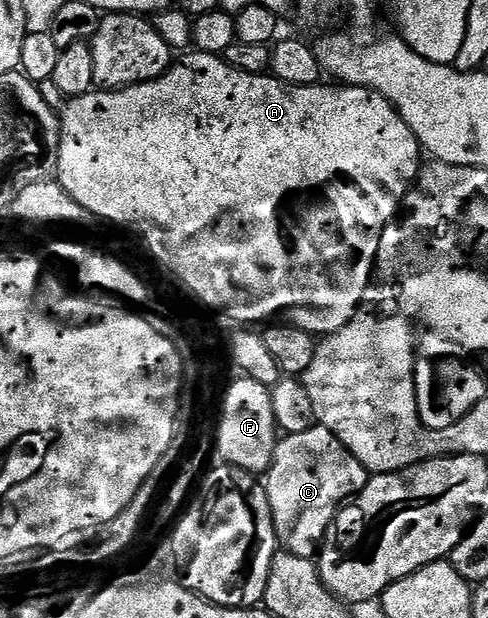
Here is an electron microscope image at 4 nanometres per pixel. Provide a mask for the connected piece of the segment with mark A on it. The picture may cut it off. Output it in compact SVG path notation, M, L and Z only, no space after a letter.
M198 50L192 51L183 60L183 64L176 63L167 69L164 76L157 77L156 80L142 80L140 84L130 84L127 88L116 88L114 90L92 90L86 92L84 96L72 96L66 101L67 109L61 112L61 131L59 133L59 166L57 169L57 179L59 185L63 187L71 197L81 205L92 209L93 213L100 219L107 219L110 222L117 222L121 218L129 218L135 226L145 224L151 228L147 232L147 244L154 252L155 256L171 267L182 268L188 281L198 288L204 298L209 298L211 304L224 304L227 312L231 312L236 321L242 322L247 326L255 326L262 316L288 316L290 323L296 328L310 332L319 338L326 338L332 332L341 330L353 318L353 314L363 305L363 295L365 290L371 284L371 278L375 274L375 259L377 250L381 246L381 234L387 229L388 224L392 223L400 215L401 205L408 192L411 191L416 180L419 179L421 163L421 149L419 140L409 130L405 118L401 118L398 110L392 106L387 99L379 92L373 92L369 88L353 88L350 86L335 86L339 88L330 88L326 82L318 84L285 84L281 80L276 80L274 75L260 74L258 72L246 72L240 68L235 68L227 63L222 55L214 56L208 52Z

